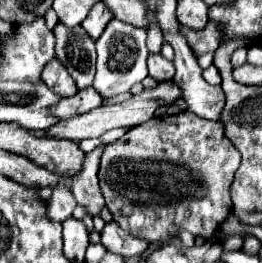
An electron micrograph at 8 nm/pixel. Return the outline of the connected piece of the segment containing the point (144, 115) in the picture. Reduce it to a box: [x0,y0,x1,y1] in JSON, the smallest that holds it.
[47,82,181,140]

